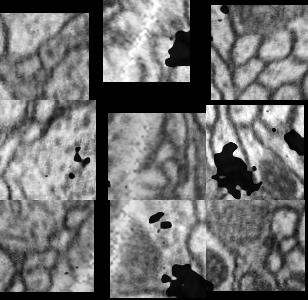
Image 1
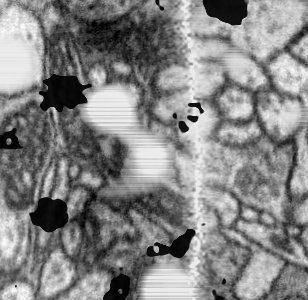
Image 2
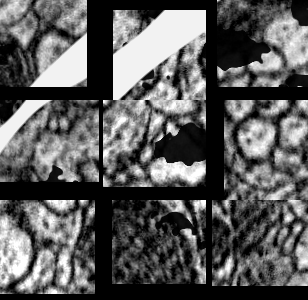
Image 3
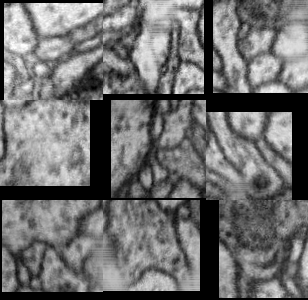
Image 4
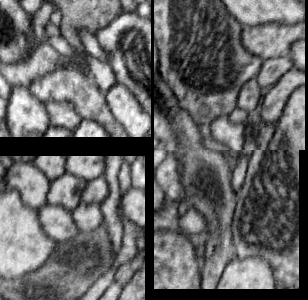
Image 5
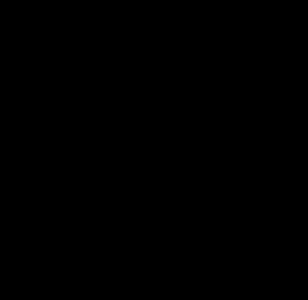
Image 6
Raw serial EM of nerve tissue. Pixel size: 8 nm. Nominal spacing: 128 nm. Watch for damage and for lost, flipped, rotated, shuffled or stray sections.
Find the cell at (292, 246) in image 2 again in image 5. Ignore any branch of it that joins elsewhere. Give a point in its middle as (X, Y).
(91, 44)

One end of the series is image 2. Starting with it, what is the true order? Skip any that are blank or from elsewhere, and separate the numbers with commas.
2, 5, 3, 1, 4

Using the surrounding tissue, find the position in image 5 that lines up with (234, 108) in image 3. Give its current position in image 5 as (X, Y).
(81, 187)

